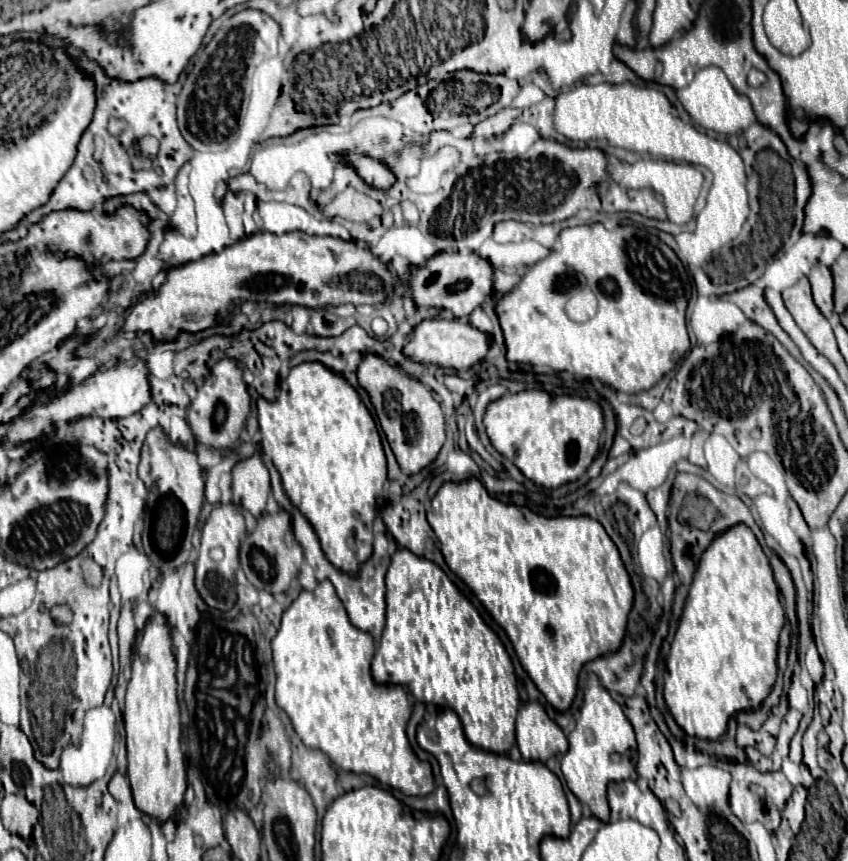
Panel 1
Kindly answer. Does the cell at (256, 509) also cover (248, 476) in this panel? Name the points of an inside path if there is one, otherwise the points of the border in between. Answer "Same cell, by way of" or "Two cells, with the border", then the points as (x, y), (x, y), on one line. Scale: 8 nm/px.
Same cell, by way of (245, 484)

